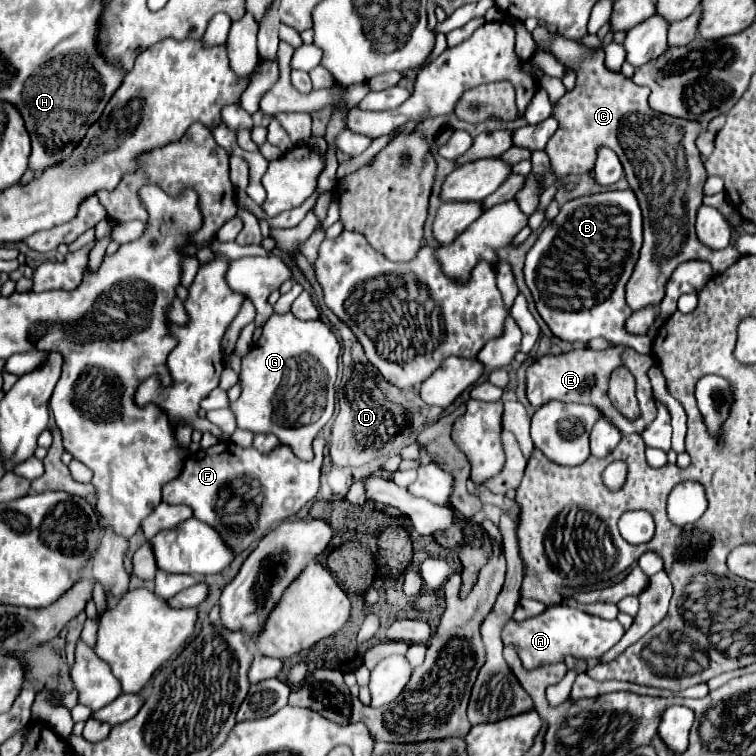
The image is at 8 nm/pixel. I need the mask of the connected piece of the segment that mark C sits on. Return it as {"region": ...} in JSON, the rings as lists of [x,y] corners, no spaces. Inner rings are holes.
{"region":[[[539,25],[533,33],[533,39],[537,43],[539,51],[551,53],[559,63],[571,67],[577,73],[577,85],[573,91],[565,93],[555,105],[553,105],[553,117],[559,121],[559,129],[555,133],[555,137],[551,137],[551,141],[547,143],[545,151],[551,157],[553,163],[553,171],[555,175],[567,177],[567,175],[579,175],[579,173],[589,173],[591,165],[595,161],[597,155],[597,147],[607,145],[609,149],[613,149],[625,169],[625,179],[629,181],[633,193],[639,199],[641,211],[643,211],[643,247],[641,247],[641,257],[635,265],[635,271],[627,283],[627,305],[631,305],[633,311],[649,305],[649,303],[659,303],[665,295],[665,285],[671,277],[671,273],[677,269],[679,263],[689,261],[689,259],[707,259],[713,265],[713,273],[718,275],[723,273],[727,268],[733,265],[741,255],[733,247],[729,246],[723,250],[709,249],[707,245],[697,241],[695,235],[695,211],[699,207],[699,201],[703,199],[703,185],[705,185],[705,171],[703,165],[691,165],[687,167],[689,175],[683,177],[683,139],[697,139],[699,133],[703,131],[703,125],[697,121],[689,121],[689,119],[677,119],[677,117],[667,117],[667,115],[659,115],[655,113],[649,105],[647,105],[647,97],[649,97],[649,89],[647,87],[637,87],[631,79],[627,79],[621,71],[609,71],[605,67],[605,53],[603,49],[591,49],[579,41],[567,39],[563,35],[559,35],[557,31],[549,31],[547,27]]]}

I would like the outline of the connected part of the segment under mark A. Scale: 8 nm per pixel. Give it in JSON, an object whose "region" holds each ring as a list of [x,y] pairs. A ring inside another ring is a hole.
{"region":[[[553,605],[547,607],[545,613],[525,619],[521,623],[511,621],[503,629],[503,641],[505,645],[515,645],[519,649],[519,657],[523,661],[525,669],[535,669],[545,663],[557,663],[563,661],[565,655],[591,659],[601,657],[605,651],[609,651],[621,637],[625,629],[617,619],[607,621],[599,619],[595,615],[587,615],[579,609],[571,609],[567,605]]]}

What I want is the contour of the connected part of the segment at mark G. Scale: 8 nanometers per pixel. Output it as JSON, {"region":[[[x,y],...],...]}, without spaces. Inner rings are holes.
{"region":[[[293,313],[271,315],[263,325],[261,339],[241,363],[241,395],[229,403],[237,427],[253,433],[273,433],[283,445],[293,447],[295,455],[309,459],[313,439],[333,415],[339,349],[337,337],[321,319],[301,321]]]}

